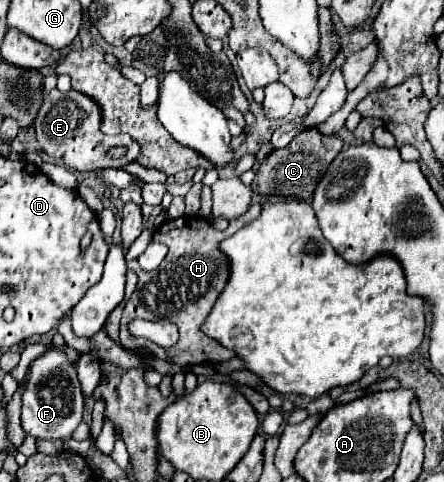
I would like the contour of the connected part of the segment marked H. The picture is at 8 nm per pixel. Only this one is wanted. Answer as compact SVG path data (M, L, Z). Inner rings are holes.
M251 204L249 210L237 218L229 220L227 230L219 232L215 230L207 220L203 218L177 218L177 220L167 220L163 222L155 234L155 242L163 242L169 248L169 254L165 260L159 264L159 268L145 272L139 268L137 262L129 262L129 270L133 270L139 276L137 288L131 294L131 298L125 302L123 308L123 318L121 318L121 344L127 348L137 348L137 346L147 346L153 350L153 354L165 362L173 362L179 366L189 366L189 364L201 364L201 362L225 362L233 358L235 354L227 350L225 346L217 344L209 336L201 332L201 324L211 312L211 306L215 304L219 292L227 284L229 278L229 260L219 252L219 242L233 236L239 228L255 220L261 212L261 204ZM133 318L145 318L145 320L169 320L179 328L179 342L173 348L161 348L157 344L143 342L143 338L135 338L127 330L127 322Z

